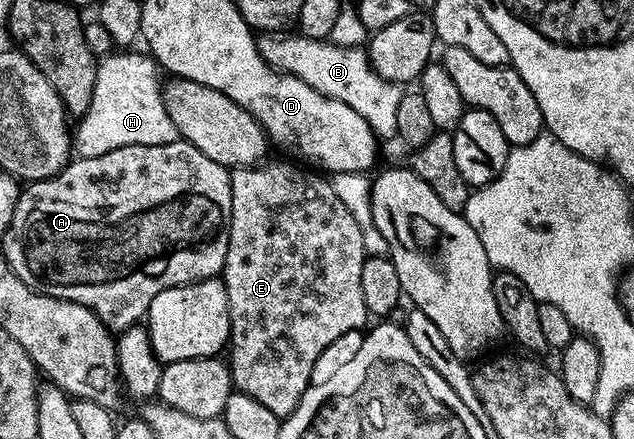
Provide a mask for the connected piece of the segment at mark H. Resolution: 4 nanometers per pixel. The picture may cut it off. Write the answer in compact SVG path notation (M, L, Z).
M131 49L126 53L105 54L98 60L93 101L86 115L78 120L79 131L77 127L73 135L73 151L78 158L101 157L101 153L109 153L125 145L165 145L174 143L180 138L173 121L169 121L169 113L163 104L162 94L158 90L143 91L143 71L156 70L157 64L150 54L142 54L138 55L135 49Z

